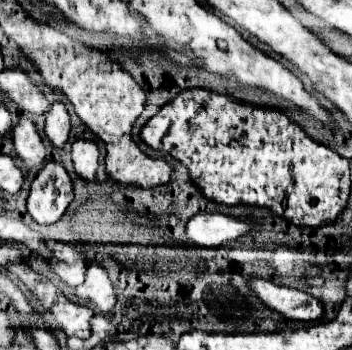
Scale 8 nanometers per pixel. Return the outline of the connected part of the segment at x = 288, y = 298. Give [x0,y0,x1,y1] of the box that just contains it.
[250,279,324,321]

